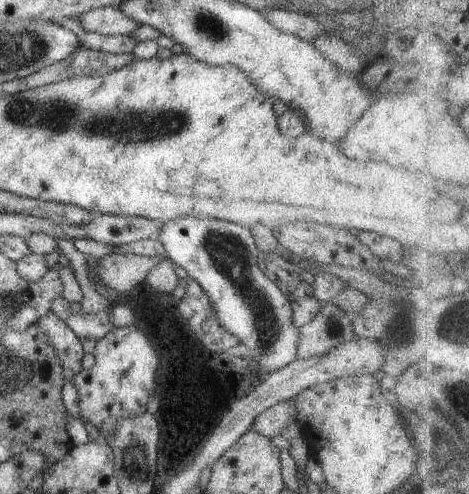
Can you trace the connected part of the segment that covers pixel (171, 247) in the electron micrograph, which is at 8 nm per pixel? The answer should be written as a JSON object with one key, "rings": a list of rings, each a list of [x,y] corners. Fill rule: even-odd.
{"rings":[[[178,216],[174,220],[163,223],[158,240],[162,243],[168,258],[178,266],[182,266],[189,278],[198,282],[208,294],[220,324],[237,335],[242,346],[246,346],[244,356],[258,366],[258,376],[263,378],[296,359],[300,334],[298,334],[299,328],[296,328],[292,322],[291,300],[261,269],[258,262],[259,250],[256,248],[250,229],[233,222],[214,220],[214,218]]]}

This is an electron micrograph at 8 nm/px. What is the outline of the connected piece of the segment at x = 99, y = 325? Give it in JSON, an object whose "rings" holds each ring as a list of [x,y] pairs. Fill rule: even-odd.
{"rings":[[[102,310],[102,312],[96,312],[96,314],[72,313],[65,321],[72,328],[72,332],[79,336],[81,340],[91,338],[97,341],[104,338],[114,328],[110,312],[112,310]]]}

